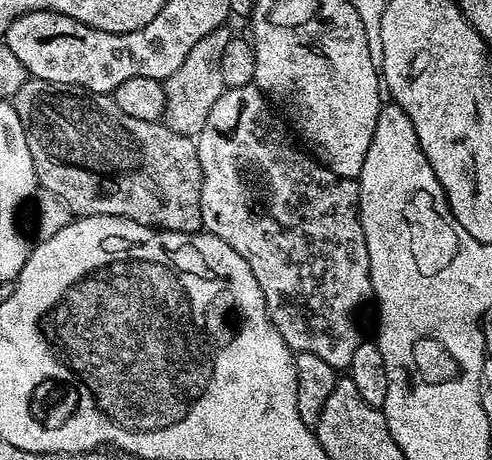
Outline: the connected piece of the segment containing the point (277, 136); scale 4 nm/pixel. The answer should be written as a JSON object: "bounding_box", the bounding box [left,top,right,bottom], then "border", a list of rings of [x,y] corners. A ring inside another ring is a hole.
{"bounding_box":[194,84,374,371],"border":[[[255,84],[246,87],[225,89],[224,94],[210,107],[210,116],[202,131],[197,133],[194,140],[198,151],[198,161],[202,167],[202,203],[200,204],[200,219],[203,228],[214,234],[222,243],[230,243],[246,263],[250,263],[250,271],[254,271],[254,279],[258,279],[258,287],[262,287],[262,295],[266,299],[268,314],[272,326],[282,335],[289,349],[296,353],[313,353],[318,359],[326,359],[330,367],[337,371],[347,370],[350,358],[359,347],[362,334],[360,328],[364,325],[364,312],[370,309],[374,301],[372,292],[372,276],[370,275],[370,255],[366,251],[366,235],[360,222],[360,186],[353,178],[339,177],[330,171],[328,166],[321,163],[315,156],[307,157],[305,150],[294,140],[293,134],[279,121],[281,118],[274,112],[267,97],[256,88]]]}

